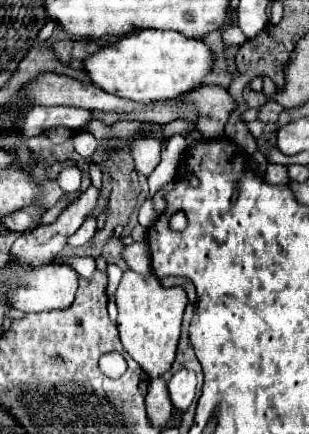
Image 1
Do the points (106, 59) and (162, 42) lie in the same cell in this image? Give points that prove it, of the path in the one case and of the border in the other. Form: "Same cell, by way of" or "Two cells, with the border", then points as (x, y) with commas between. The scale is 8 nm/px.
Same cell, by way of (134, 48)

